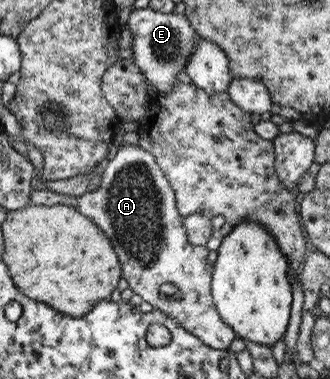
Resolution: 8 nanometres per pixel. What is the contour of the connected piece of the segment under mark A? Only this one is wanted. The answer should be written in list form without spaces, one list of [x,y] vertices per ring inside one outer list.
[[[123,143],[99,176],[100,187],[78,197],[48,189],[32,190],[28,205],[74,206],[106,234],[116,251],[121,277],[142,302],[166,314],[204,345],[212,349],[228,348],[238,335],[220,320],[210,295],[212,266],[206,259],[209,247],[192,245],[187,240],[172,189],[154,158],[137,145]]]

